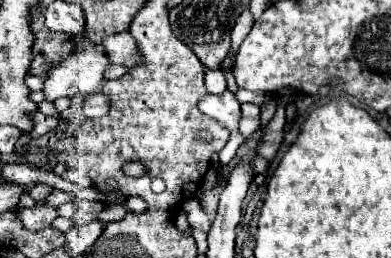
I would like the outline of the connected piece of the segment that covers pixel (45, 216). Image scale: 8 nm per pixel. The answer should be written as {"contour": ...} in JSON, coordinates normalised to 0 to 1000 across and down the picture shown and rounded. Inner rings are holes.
{"contour":[[[95,791],[84,806],[49,806],[43,814],[43,845],[49,860],[69,884],[69,891],[110,891],[120,884],[141,845],[146,845],[146,822],[136,798],[125,791]]]}

